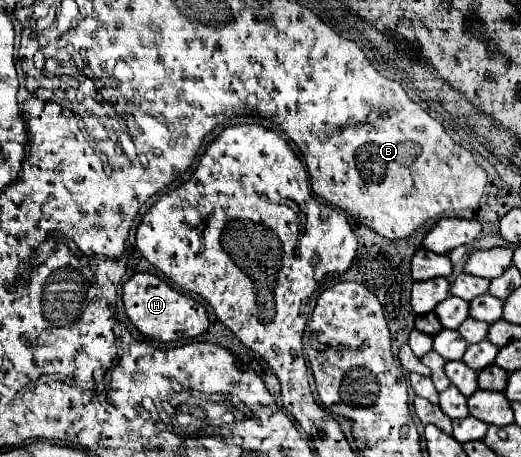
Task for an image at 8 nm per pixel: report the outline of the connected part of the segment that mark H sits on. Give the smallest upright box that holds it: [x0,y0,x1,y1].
[123,274,209,342]

